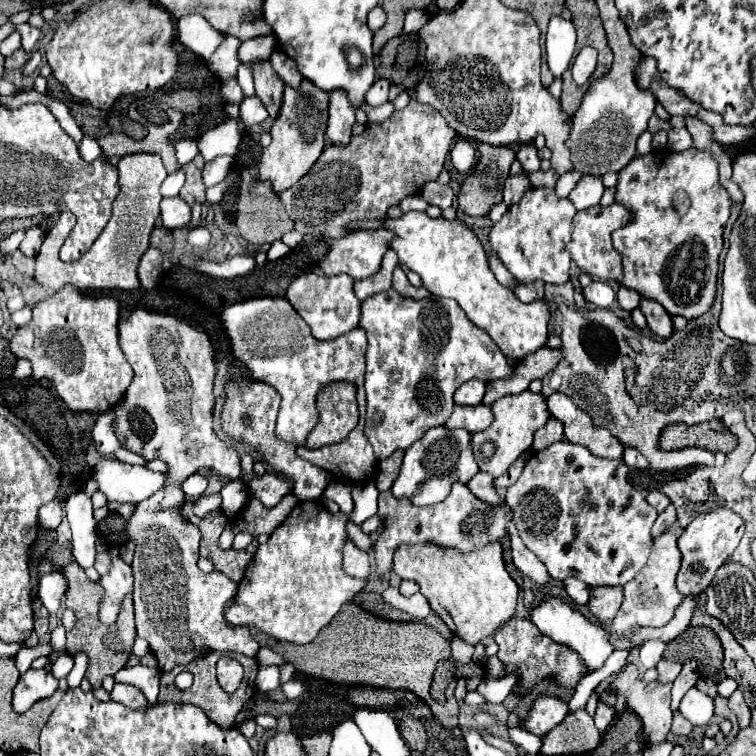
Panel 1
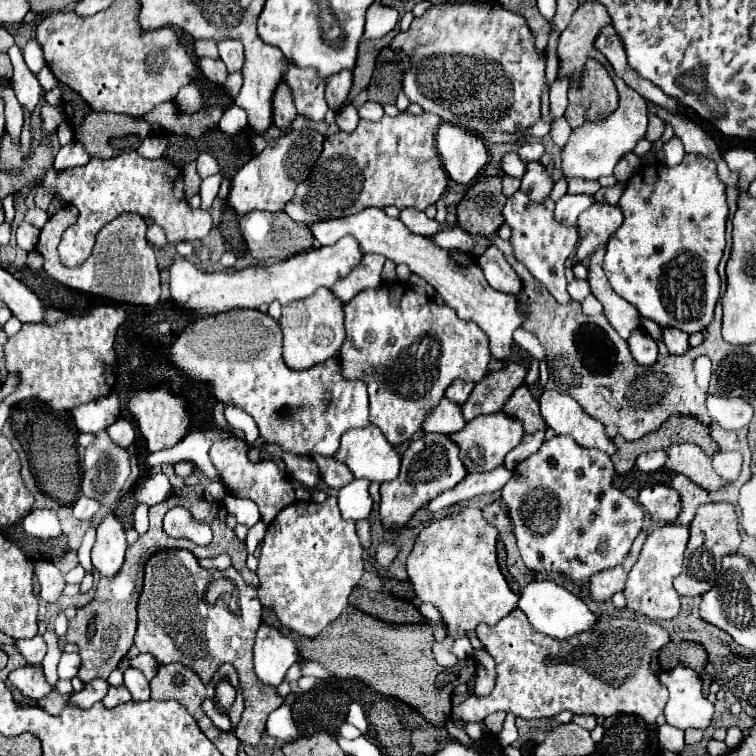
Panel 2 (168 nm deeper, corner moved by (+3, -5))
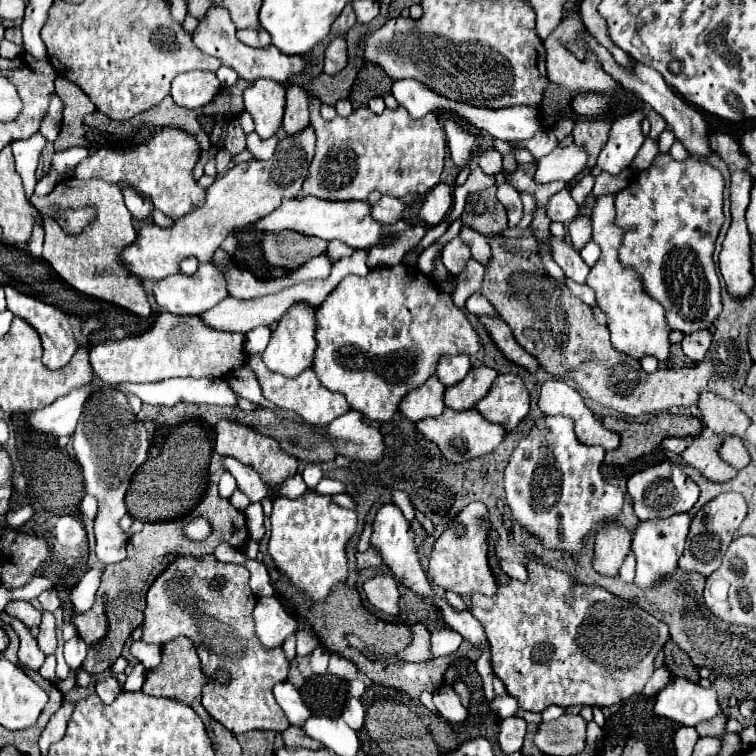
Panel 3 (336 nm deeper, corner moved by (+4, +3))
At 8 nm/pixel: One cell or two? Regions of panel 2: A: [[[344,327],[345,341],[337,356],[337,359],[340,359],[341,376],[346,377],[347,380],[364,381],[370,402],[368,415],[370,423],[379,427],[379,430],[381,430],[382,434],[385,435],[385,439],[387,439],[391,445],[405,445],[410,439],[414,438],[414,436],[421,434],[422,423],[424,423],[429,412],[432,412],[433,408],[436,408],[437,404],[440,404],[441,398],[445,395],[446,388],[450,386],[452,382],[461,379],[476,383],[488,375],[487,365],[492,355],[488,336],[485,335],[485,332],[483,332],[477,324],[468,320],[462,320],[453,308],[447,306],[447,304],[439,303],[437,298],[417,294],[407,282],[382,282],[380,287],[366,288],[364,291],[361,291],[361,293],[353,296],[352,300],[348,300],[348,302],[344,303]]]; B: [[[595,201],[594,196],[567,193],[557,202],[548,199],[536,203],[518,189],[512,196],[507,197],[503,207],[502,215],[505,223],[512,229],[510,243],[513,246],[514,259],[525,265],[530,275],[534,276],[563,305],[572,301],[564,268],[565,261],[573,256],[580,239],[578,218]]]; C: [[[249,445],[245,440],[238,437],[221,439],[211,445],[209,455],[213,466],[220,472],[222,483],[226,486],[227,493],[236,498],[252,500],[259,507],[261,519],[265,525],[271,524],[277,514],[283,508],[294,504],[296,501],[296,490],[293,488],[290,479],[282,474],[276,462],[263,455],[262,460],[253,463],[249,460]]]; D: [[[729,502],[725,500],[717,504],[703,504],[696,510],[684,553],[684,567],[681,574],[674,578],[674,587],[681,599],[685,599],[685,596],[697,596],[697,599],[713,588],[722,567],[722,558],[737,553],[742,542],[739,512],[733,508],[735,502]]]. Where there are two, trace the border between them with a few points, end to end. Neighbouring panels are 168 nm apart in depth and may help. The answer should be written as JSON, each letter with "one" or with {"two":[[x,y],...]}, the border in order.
{"A":"one","B":{"two":[[555,202],[553,215],[561,223],[577,229]]},"C":"one","D":"one"}

